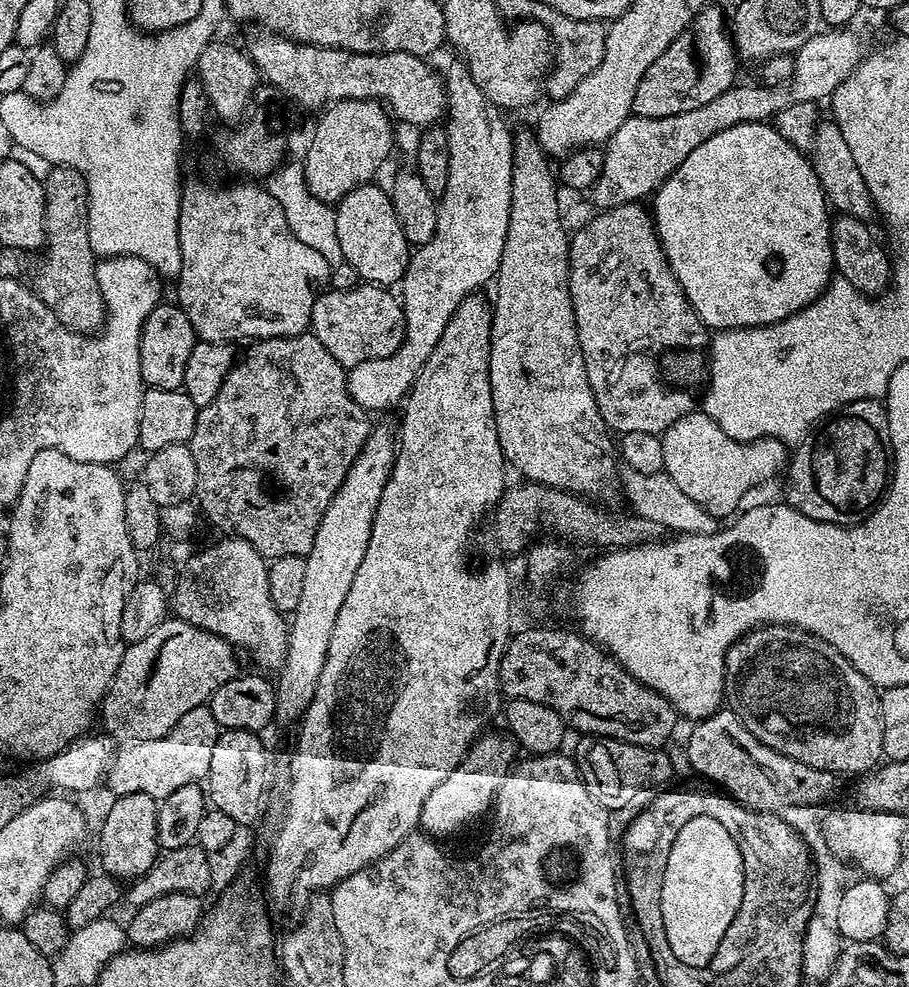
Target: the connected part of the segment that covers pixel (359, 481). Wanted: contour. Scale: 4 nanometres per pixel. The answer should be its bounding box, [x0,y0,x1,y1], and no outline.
[275,427,397,721]

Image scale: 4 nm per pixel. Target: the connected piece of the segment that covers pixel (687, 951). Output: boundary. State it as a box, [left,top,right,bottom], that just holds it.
[662,816,743,967]

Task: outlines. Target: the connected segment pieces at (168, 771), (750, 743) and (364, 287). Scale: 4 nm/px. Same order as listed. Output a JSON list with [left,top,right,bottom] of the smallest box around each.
[[106,706,221,802],[688,710,840,813],[310,282,405,370]]

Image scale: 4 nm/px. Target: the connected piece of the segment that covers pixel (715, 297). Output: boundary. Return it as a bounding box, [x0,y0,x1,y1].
[650,122,834,330]

